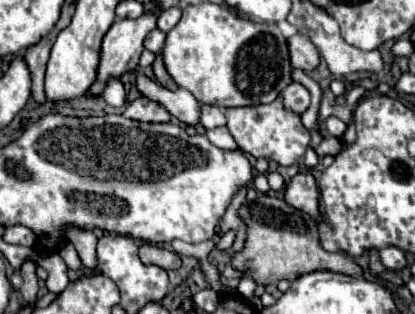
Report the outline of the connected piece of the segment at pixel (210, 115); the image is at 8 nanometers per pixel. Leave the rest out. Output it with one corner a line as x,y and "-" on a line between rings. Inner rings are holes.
200,104
200,124
210,130
216,126
224,126
226,124
226,116
222,112
222,108
218,106
208,106
208,104

